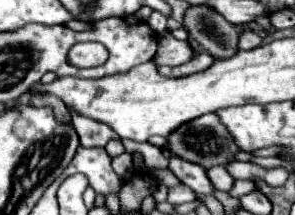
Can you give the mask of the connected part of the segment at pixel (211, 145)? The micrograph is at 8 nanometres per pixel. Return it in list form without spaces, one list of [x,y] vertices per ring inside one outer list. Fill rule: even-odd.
[[[213,113],[185,123],[167,139],[169,151],[173,151],[173,155],[199,163],[203,167],[225,165],[233,161],[233,153],[239,151],[235,147],[235,141],[227,135],[227,129]]]

